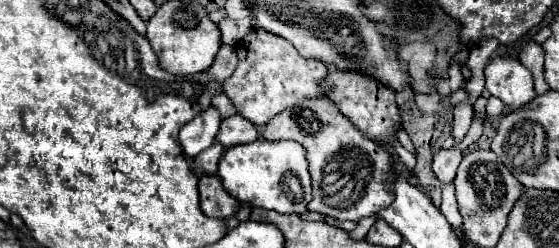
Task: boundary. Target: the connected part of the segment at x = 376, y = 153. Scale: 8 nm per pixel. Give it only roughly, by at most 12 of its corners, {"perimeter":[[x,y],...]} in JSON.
{"perimeter":[[310,98],[262,138],[304,146],[308,210],[358,222],[388,208],[392,154],[332,100]]}

